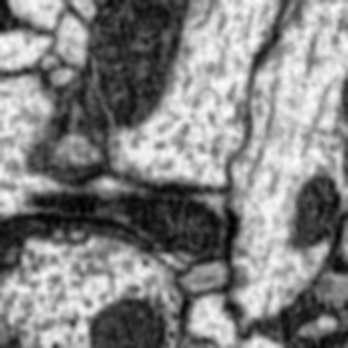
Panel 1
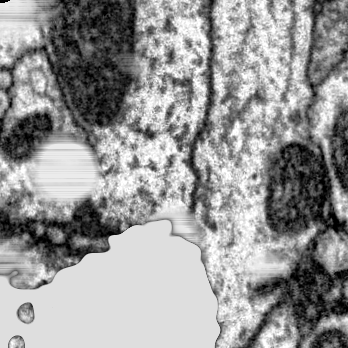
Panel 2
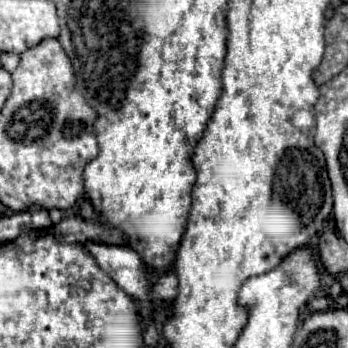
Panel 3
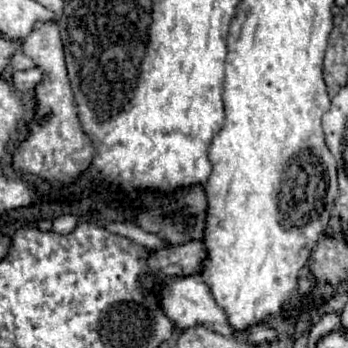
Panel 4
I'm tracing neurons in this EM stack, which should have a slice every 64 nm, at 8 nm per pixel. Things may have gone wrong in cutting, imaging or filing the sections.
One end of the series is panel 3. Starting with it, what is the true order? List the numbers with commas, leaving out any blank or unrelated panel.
3, 2, 4, 1

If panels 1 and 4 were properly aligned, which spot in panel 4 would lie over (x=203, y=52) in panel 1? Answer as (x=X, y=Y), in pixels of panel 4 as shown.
(x=177, y=38)

